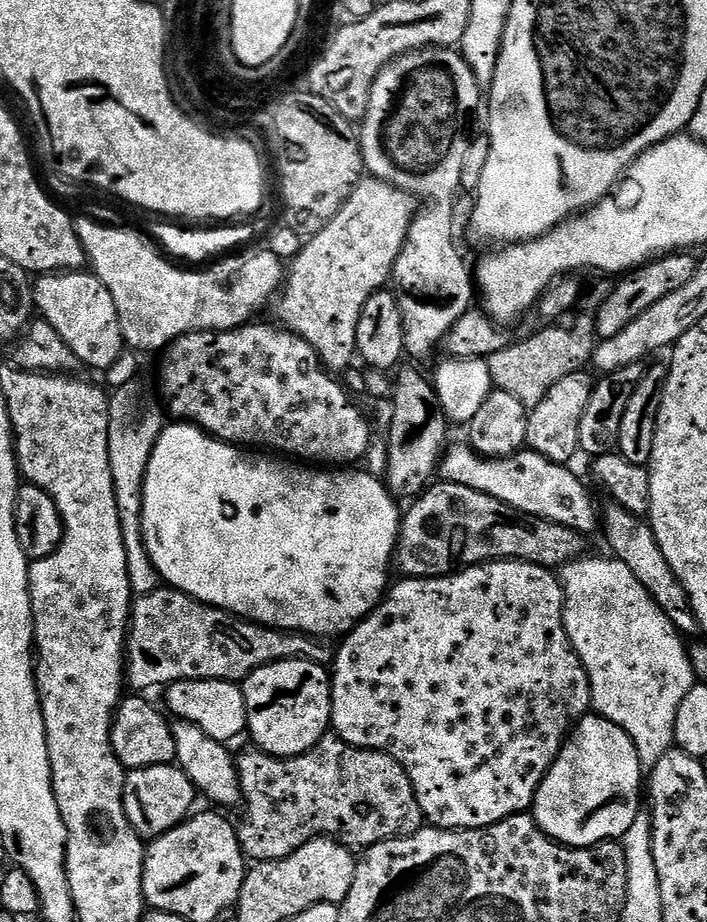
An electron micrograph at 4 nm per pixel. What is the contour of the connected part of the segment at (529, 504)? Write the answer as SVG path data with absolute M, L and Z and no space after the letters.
M471 446L463 447L449 447L443 453L438 465L438 472L447 483L457 484L458 486L470 486L470 490L478 490L482 494L490 494L490 498L498 498L498 502L518 510L524 516L542 518L546 522L554 522L567 528L573 528L574 531L581 534L589 534L588 532L595 530L596 504L592 501L592 496L588 493L587 486L571 472L571 467L550 462L542 454L531 450L521 450L515 452L513 456L489 458L480 456Z

